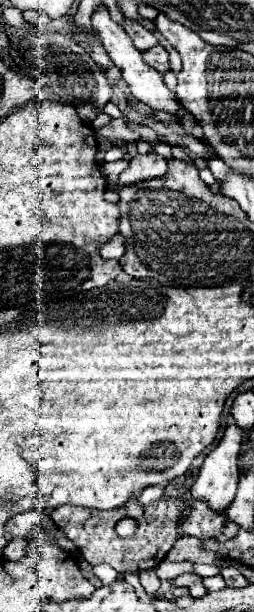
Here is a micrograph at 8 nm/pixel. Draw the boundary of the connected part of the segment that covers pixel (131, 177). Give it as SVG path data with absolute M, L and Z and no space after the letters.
M150 153L150 155L138 155L130 161L128 169L120 173L120 179L118 179L118 185L124 187L124 185L136 185L140 181L148 181L148 179L158 179L158 177L164 177L166 173L166 161L156 155L156 153Z

